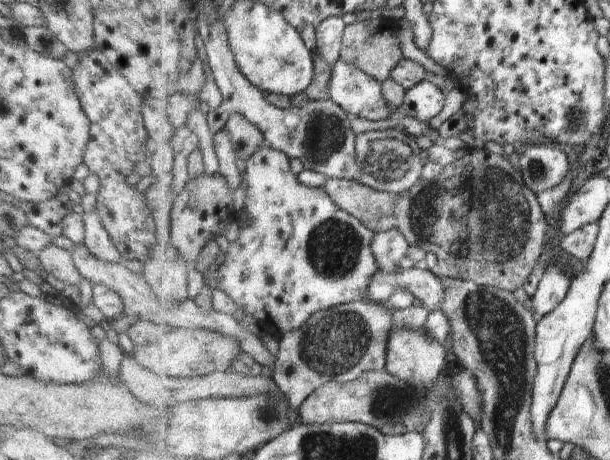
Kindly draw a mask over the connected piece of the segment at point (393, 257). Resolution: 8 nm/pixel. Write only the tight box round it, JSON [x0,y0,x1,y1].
[373,229,411,273]

